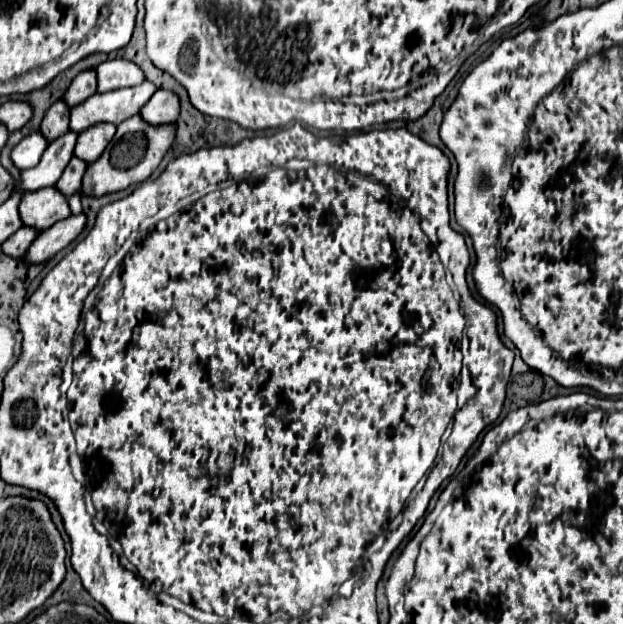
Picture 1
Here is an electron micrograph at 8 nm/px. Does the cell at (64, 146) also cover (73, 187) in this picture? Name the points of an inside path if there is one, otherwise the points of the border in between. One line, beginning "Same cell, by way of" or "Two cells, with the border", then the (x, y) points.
Two cells, with the border (55, 186), (56, 182), (58, 182), (58, 180), (62, 177), (62, 174), (64, 173), (66, 166), (68, 166), (69, 164), (69, 161), (73, 157)

